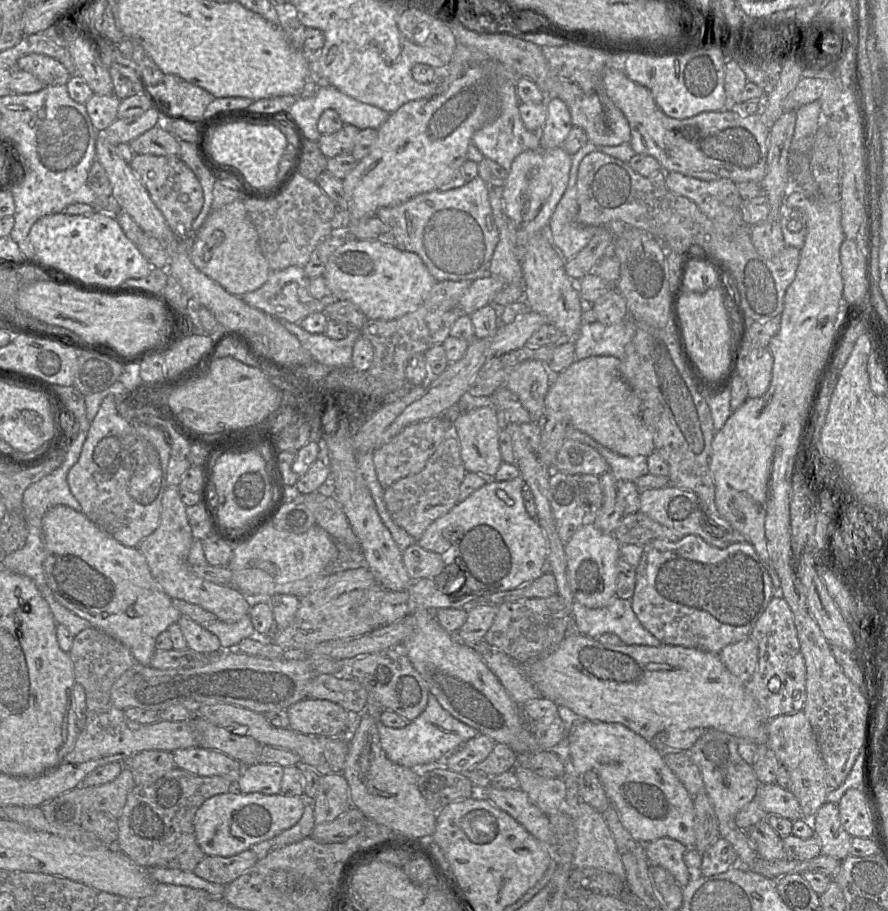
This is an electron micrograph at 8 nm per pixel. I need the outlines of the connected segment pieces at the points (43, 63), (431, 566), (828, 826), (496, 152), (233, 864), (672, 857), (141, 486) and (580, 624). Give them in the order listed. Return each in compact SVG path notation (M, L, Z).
M27 54L19 58L16 68L29 72L45 86L66 85L71 77L68 70L56 59L43 54Z
M418 543L409 546L403 552L402 561L412 582L419 579L434 579L446 567L440 554L425 550Z
M824 803L810 821L820 840L822 855L838 860L844 860L850 855L852 837L841 824L837 803Z
M515 80L504 82L498 88L498 113L492 121L473 135L472 143L467 150L467 160L479 163L485 157L496 162L508 172L513 160L522 152L543 150L540 146L539 132L532 132L525 127L520 116L519 104Z
M251 849L229 857L205 856L193 872L206 881L227 885L254 866L257 861L258 858Z
M663 837L645 845L650 866L666 869L683 888L690 881L690 871L684 862L687 848L680 842Z
M107 395L100 407L99 410L90 423L90 427L87 433L86 440L82 446L82 450L79 456L78 461L71 467L67 474L67 483L69 489L75 499L79 502L82 508L82 513L95 525L117 540L119 543L126 547L136 548L138 543L151 533L153 533L158 525L160 520L160 509L161 509L161 499L164 494L164 491L167 488L166 481L166 472L168 461L170 457L170 447L166 443L163 434L160 430L155 429L152 426L147 425L131 425L127 420L125 420L116 410L114 396Z
M615 597L610 604L601 608L588 608L574 600L573 620L574 631L591 638L613 633L625 645L663 645L643 627L632 609L630 599Z

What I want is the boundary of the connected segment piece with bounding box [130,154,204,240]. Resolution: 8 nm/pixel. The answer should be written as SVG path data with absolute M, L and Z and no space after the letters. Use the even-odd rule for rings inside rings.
M135 154L130 166L147 189L152 201L163 214L167 224L179 240L193 240L192 223L199 215L203 191L195 174L178 156Z

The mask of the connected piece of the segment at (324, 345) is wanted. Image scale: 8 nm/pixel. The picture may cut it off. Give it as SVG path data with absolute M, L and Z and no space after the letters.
M280 321L283 326L295 335L301 345L311 354L313 360L328 367L351 367L352 352L361 331L351 331L342 340L334 340L325 334L312 334L299 324Z

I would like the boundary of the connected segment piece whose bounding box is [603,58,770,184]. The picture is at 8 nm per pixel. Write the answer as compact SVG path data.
M616 58L618 65L604 69L603 86L608 97L625 115L630 131L629 142L635 154L654 157L665 172L679 172L704 181L729 179L740 182L760 183L766 173L769 127L763 123L760 114L741 116L734 111L702 112L693 117L675 119L667 116L655 103L651 92L644 86L630 80L622 69L622 58Z

